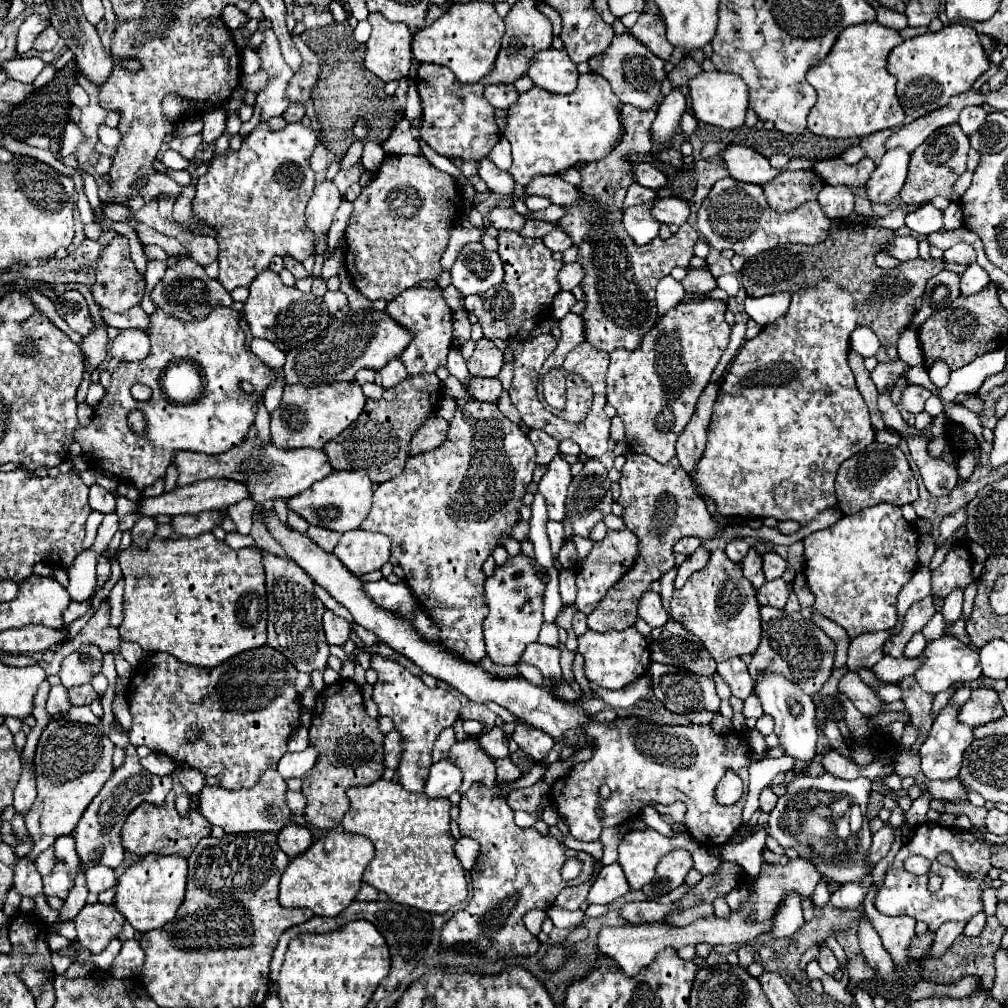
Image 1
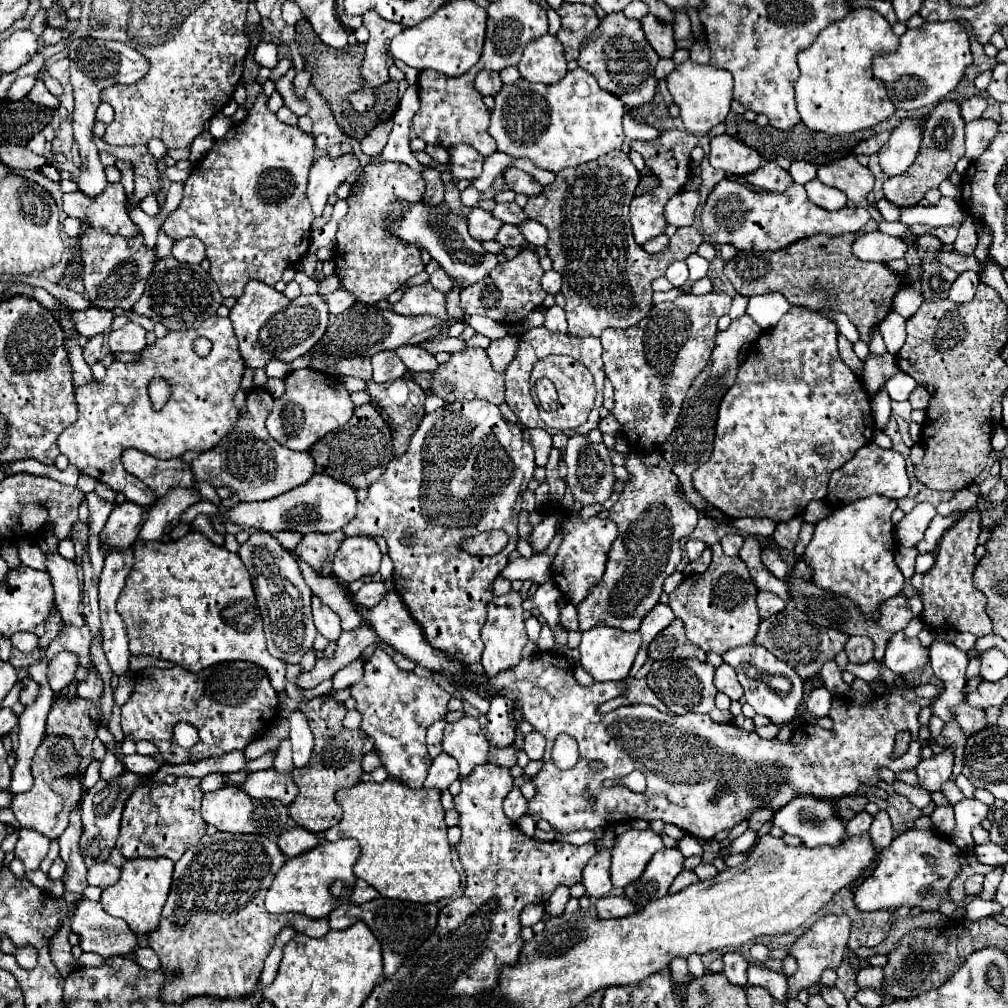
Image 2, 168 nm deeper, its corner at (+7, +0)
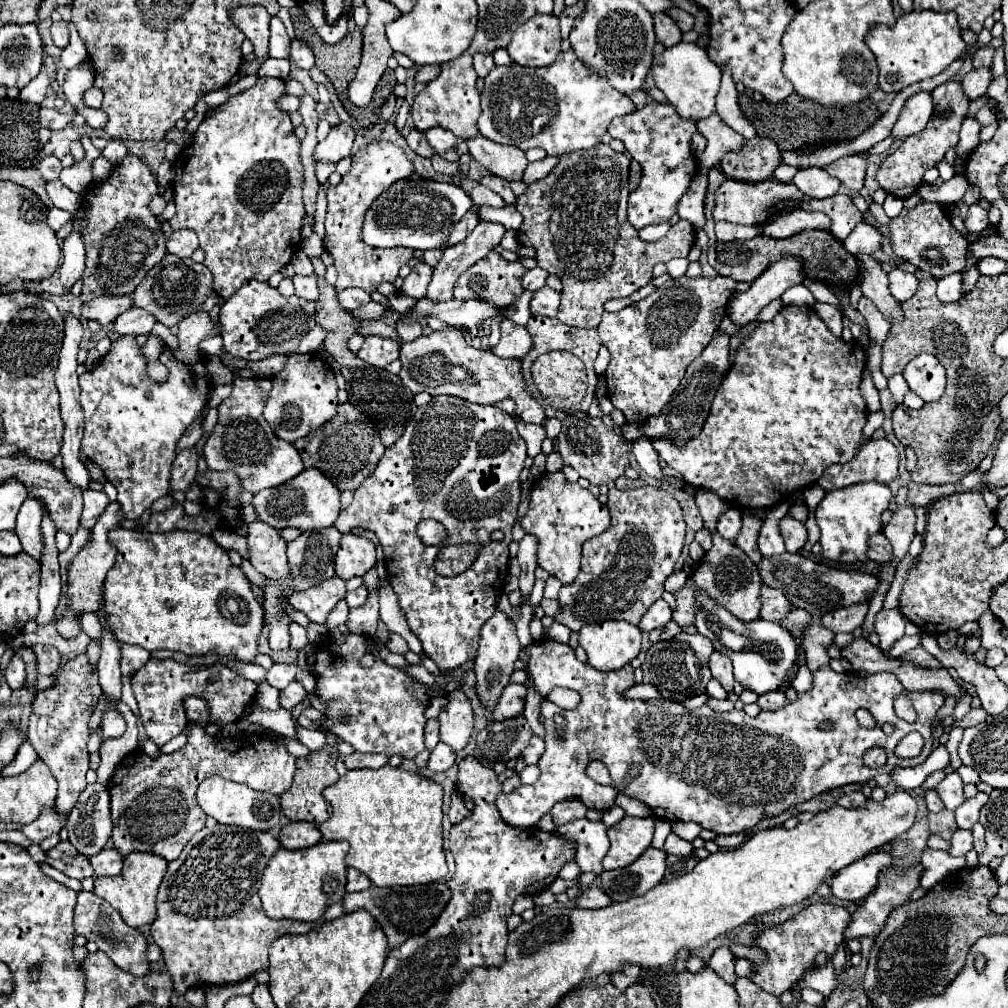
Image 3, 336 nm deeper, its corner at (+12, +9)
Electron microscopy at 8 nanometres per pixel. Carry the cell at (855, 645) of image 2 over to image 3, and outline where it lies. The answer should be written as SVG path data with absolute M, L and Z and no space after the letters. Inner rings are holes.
M903 504L891 518L891 522L883 528L883 534L885 538L891 542L893 546L893 560L889 564L883 564L883 570L879 574L879 582L883 582L883 586L879 588L879 594L875 594L875 598L869 602L869 612L861 624L861 630L863 634L871 634L873 632L873 624L875 624L875 614L879 610L883 610L883 600L885 600L885 594L889 590L889 584L893 580L893 574L895 574L895 566L899 564L899 560L907 554L907 548L911 544L911 540L915 538L915 522L917 522L917 516L915 516L915 510L917 506L915 504Z

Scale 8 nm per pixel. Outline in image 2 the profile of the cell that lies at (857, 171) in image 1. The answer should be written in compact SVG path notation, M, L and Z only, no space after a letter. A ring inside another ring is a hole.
M854 155L842 157L830 165L820 165L818 179L824 185L832 185L844 191L852 205L864 203L874 187L874 175L868 167L860 165Z

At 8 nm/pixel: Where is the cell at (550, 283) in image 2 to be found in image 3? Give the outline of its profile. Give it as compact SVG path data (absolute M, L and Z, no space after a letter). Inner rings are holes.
M535 266L533 270L529 270L529 274L523 276L523 288L527 288L527 290L539 290L539 288L545 286L547 276L549 276L547 270Z

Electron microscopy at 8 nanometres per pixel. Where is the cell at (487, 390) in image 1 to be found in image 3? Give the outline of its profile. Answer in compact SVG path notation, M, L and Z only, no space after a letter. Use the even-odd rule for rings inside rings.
M457 330L431 332L429 336L421 336L415 342L403 344L399 360L403 362L399 378L407 388L413 390L413 394L419 392L427 392L431 396L451 394L475 404L495 404L503 398L511 398L515 400L517 416L523 422L533 422L533 424L545 422L543 408L523 390L519 360L499 358L487 352L487 348L477 350L469 346Z

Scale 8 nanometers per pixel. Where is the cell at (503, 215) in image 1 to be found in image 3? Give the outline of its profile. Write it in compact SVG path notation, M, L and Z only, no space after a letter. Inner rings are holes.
M475 208L467 210L465 216L463 216L455 226L453 226L449 246L451 246L451 244L459 244L459 242L463 242L463 240L473 232L473 228L475 228L479 222L481 222L481 218L479 218L479 214L475 212Z

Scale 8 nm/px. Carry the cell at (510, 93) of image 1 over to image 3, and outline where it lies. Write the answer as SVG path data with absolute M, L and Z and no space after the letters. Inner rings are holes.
M475 54L475 56L473 56L473 66L475 66L477 76L479 76L479 78L485 78L485 76L495 68L495 62L493 62L493 56Z

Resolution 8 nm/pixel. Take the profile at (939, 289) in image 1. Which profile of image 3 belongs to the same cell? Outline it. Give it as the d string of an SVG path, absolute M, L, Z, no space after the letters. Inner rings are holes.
M931 202L915 206L913 210L903 210L901 216L891 220L891 244L895 254L937 280L953 274L955 270L963 270L967 264L969 242L953 228L949 214Z

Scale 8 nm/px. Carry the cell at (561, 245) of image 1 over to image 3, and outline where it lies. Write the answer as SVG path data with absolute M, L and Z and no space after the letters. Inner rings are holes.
M479 206L479 216L481 220L489 220L489 222L499 222L503 224L507 230L519 230L523 224L523 218L517 210L513 210L513 206L505 206L505 208L489 208L489 206Z

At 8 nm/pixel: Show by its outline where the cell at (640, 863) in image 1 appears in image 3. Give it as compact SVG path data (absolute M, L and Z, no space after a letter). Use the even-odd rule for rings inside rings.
M625 816L619 824L611 826L607 830L611 848L603 858L605 870L625 868L627 864L633 864L651 846L653 826L655 826L653 816L649 818Z

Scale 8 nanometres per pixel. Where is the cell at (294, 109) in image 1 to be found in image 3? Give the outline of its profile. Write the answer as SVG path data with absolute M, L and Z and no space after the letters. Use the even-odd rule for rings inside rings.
M293 40L291 42L291 62L301 68L301 70L309 70L313 64L315 64L315 58L313 58L313 52L311 48L307 48L303 42L299 40Z

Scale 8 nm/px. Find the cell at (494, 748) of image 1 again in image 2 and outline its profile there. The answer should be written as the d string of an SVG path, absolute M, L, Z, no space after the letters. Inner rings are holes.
M494 697L490 701L490 709L486 713L486 733L488 741L496 747L506 747L514 743L516 719L514 719L514 703L508 697Z

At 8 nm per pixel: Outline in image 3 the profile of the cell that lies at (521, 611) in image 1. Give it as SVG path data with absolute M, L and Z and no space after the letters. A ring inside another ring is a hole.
M497 610L481 628L481 640L479 640L479 650L477 650L477 658L475 658L475 674L477 674L475 690L485 706L489 720L491 720L491 710L493 710L495 702L499 700L499 694L507 686L507 680L515 668L519 650L521 650L521 644L515 634L515 622L511 618L507 618L507 614L503 614L501 610Z

